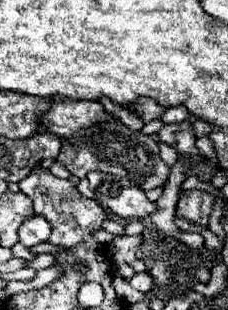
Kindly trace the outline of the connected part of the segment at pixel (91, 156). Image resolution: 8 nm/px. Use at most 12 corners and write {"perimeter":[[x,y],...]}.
{"perimeter":[[114,119],[64,139],[56,161],[78,179],[126,177],[144,191],[170,169],[150,135]]}

